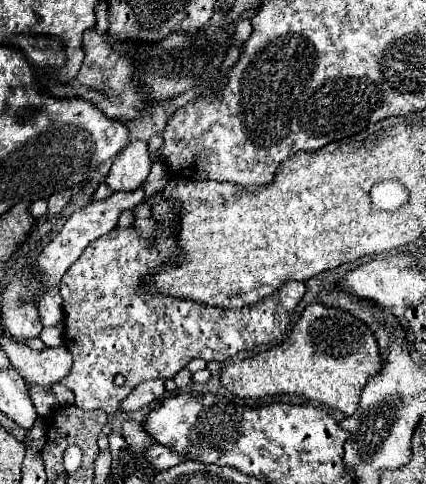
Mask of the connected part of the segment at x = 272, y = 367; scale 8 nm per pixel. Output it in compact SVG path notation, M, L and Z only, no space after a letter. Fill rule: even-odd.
M313 303L305 307L305 311L301 313L287 341L251 359L225 365L221 373L221 383L227 391L231 391L233 395L241 399L261 399L269 395L301 395L309 401L319 401L333 409L339 409L341 413L345 413L345 417L349 417L359 407L359 397L361 397L363 387L367 385L371 377L377 375L379 369L381 369L381 357L379 357L377 341L373 333L367 329L367 325L363 325L359 319L355 319L347 311Z

